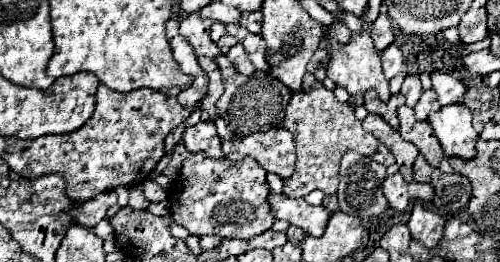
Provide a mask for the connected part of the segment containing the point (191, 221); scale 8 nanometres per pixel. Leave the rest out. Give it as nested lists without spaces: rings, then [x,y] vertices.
[[[192,153],[184,161],[178,179],[168,189],[168,203],[174,221],[196,237],[220,235],[226,239],[252,239],[268,231],[276,221],[270,211],[268,193],[266,169],[254,159],[246,157],[240,163],[234,163],[230,159],[218,161],[204,157],[202,153]]]

